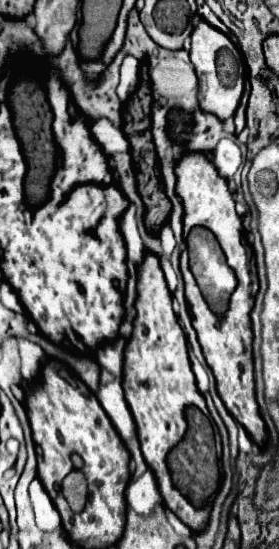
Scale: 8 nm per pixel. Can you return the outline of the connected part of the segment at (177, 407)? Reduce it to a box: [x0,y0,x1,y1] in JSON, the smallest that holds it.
[124,254,210,532]

